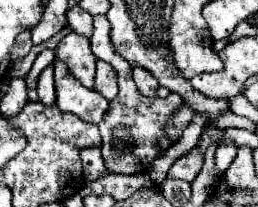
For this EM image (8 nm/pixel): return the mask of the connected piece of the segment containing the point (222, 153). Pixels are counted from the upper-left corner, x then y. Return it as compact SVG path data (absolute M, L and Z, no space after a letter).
M223 143L223 145L219 145L217 151L215 151L215 165L217 165L217 169L219 169L221 173L225 173L227 167L233 163L235 155L237 155L237 147L235 147L233 143Z

